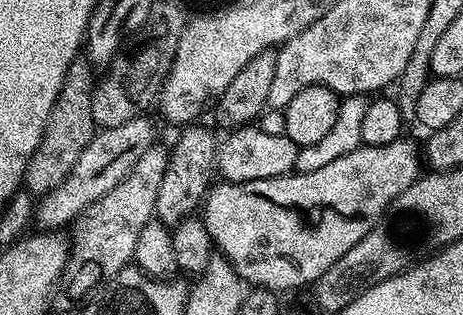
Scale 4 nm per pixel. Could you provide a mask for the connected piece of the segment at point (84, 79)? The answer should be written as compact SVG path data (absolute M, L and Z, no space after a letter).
M85 57L74 59L68 69L60 97L56 99L56 105L52 109L52 117L48 117L44 137L36 153L32 155L32 161L28 161L24 187L35 197L46 195L64 182L68 173L72 173L72 169L80 161L80 153L88 149L96 133L96 124L92 117L92 101L96 86L96 75L93 73L95 74L92 64Z

